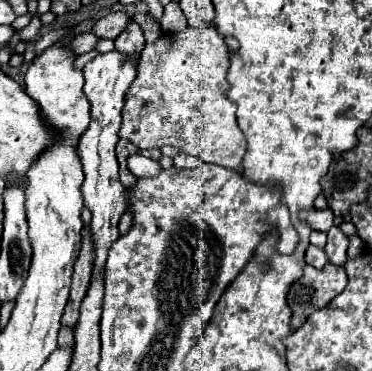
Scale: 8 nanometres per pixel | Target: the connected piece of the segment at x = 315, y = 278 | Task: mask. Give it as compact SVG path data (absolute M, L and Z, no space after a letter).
M324 265L324 269L304 267L304 275L290 287L288 305L292 307L292 329L298 329L310 313L326 307L344 287L348 285L348 275L344 267Z

